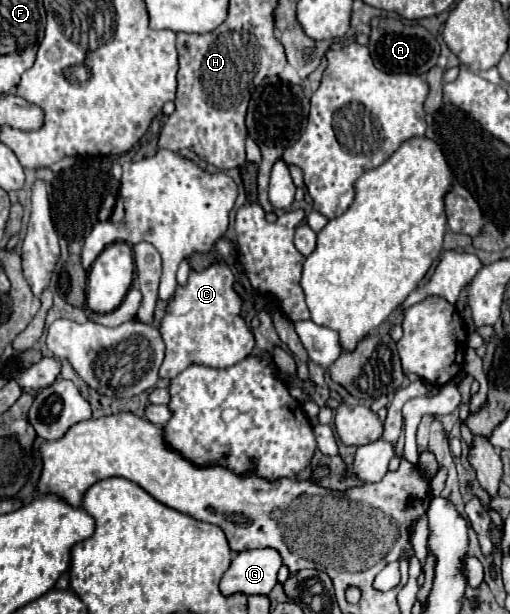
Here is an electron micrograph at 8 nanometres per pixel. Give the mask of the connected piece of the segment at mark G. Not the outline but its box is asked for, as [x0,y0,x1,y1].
[219,549,281,597]

